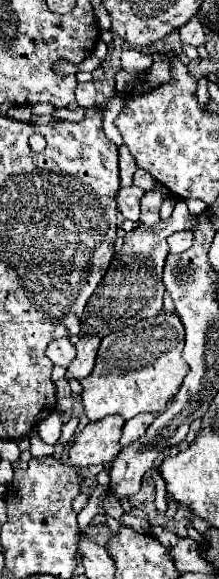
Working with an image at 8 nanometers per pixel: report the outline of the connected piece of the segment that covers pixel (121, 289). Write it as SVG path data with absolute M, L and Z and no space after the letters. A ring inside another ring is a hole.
M175 198L175 210L171 218L161 220L157 228L149 228L139 224L135 230L127 232L121 252L117 252L111 260L109 270L105 272L99 288L89 298L83 316L81 316L81 334L113 334L113 330L121 330L125 326L137 326L137 322L149 322L163 308L163 292L165 286L161 282L163 264L167 258L167 242L165 238L177 230L189 230L193 226L185 200Z

